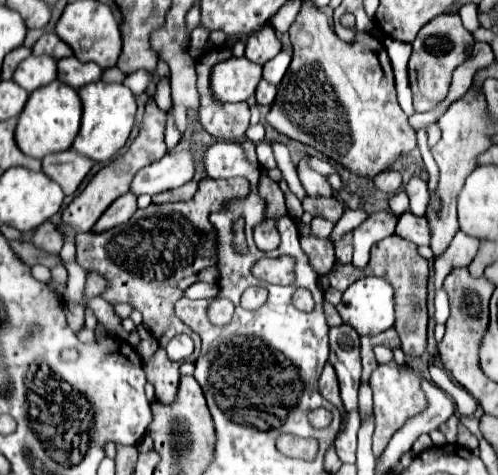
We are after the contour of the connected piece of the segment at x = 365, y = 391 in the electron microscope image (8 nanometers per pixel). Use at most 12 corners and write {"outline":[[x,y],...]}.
{"outline":[[361,383],[359,409],[361,419],[371,409],[371,387]]}

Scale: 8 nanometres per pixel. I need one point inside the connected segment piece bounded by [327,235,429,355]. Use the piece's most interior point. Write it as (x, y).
(393, 258)

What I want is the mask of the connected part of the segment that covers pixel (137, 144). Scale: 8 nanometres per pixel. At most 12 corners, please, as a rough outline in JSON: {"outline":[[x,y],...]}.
{"outline":[[145,107],[139,137],[69,203],[61,221],[91,231],[165,153],[165,113]]}

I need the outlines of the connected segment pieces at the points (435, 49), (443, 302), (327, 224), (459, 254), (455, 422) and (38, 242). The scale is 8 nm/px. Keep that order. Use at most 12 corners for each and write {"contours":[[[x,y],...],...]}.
{"contours":[[[437,15],[413,41],[419,113],[441,103],[473,49],[459,15]],[[445,291],[435,295],[435,325],[443,325],[449,317]],[[313,217],[311,227],[315,237],[327,239],[335,223]],[[459,231],[435,259],[435,287],[453,267],[469,265],[479,239]],[[453,415],[439,431],[449,443],[457,443],[459,417]],[[45,221],[35,229],[31,243],[57,255],[65,239],[57,225]]]}

